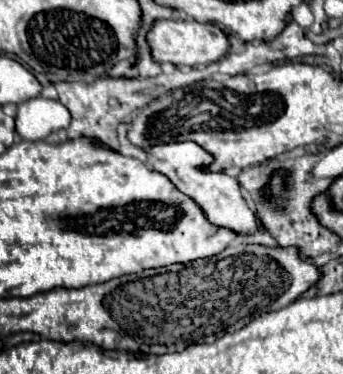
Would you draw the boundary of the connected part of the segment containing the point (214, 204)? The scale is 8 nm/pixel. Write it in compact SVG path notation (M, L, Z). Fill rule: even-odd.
M179 142L179 144L161 144L151 148L151 152L147 152L151 164L155 166L157 172L165 174L177 190L181 190L183 194L187 194L189 198L193 198L197 202L197 206L203 210L205 218L219 228L227 228L235 234L241 236L251 236L261 232L261 220L257 218L257 214L249 208L237 178L227 176L225 172L217 174L217 172L199 172L199 166L205 166L211 162L211 154L207 154L201 146L197 146L195 142Z

